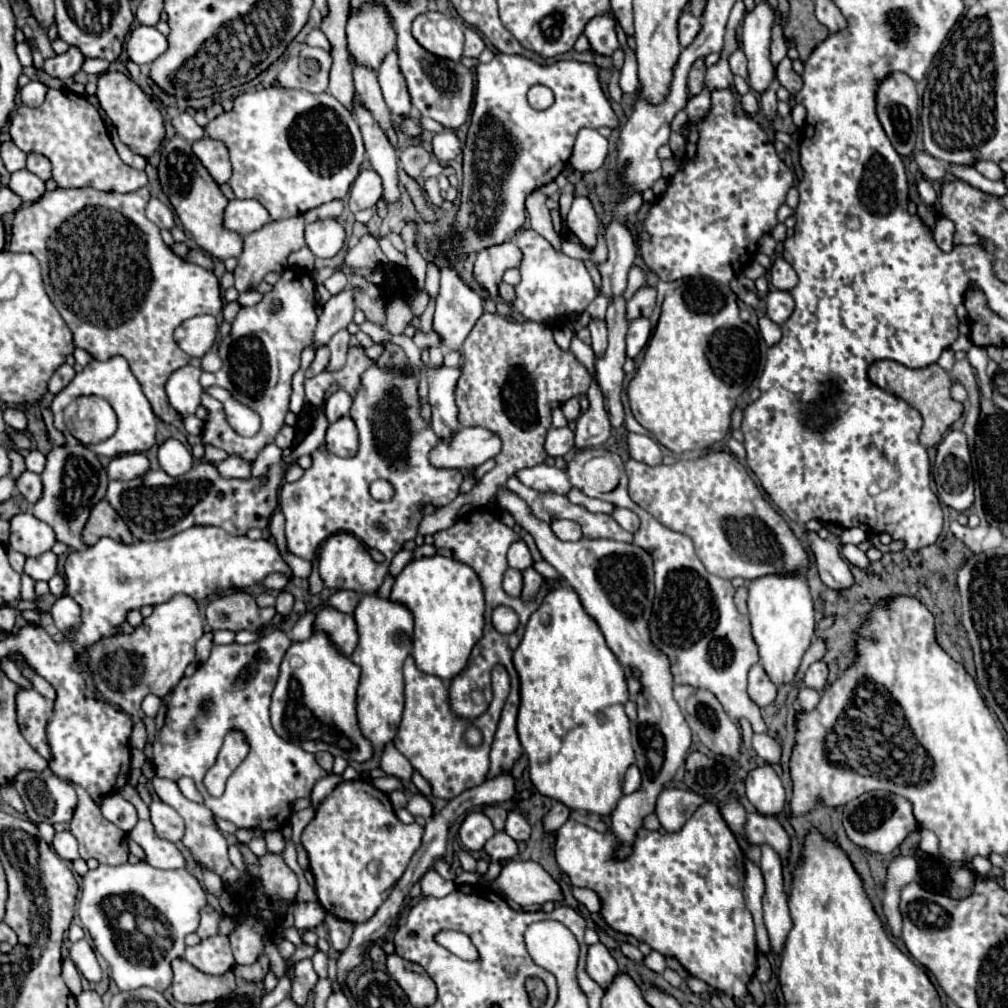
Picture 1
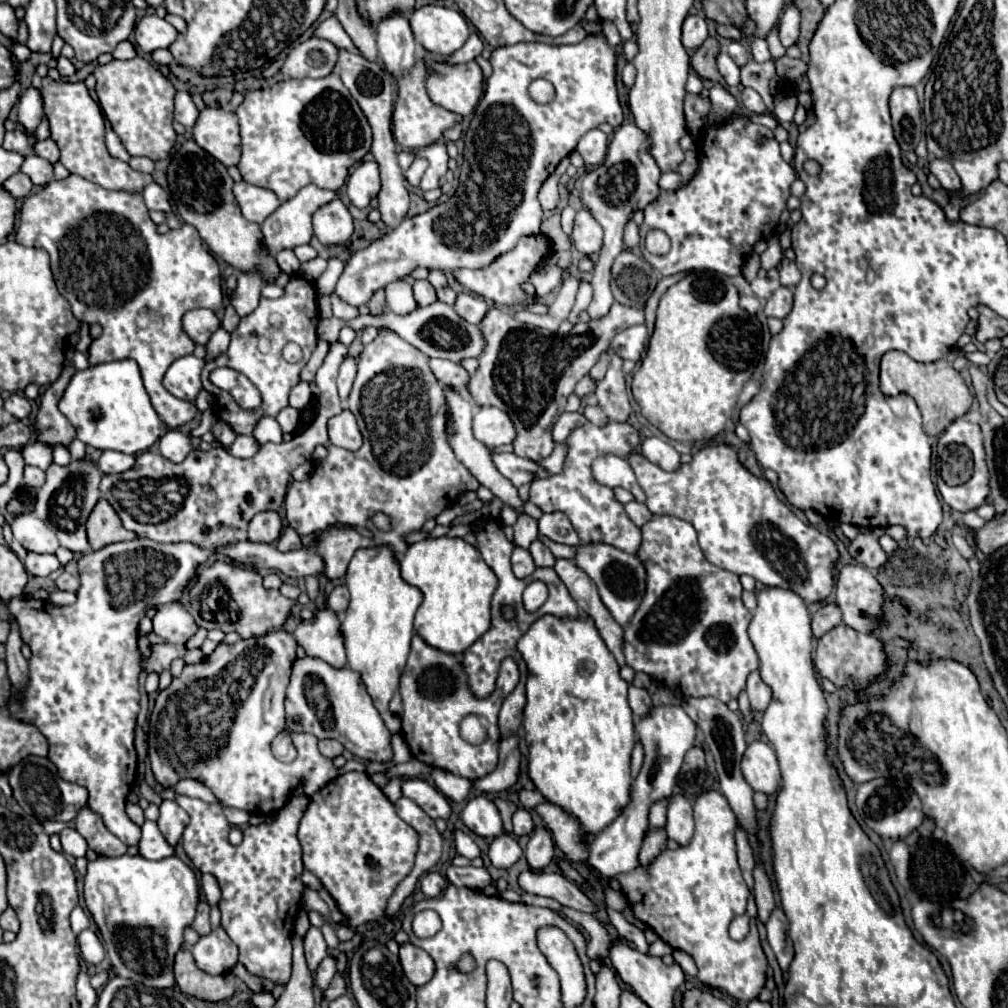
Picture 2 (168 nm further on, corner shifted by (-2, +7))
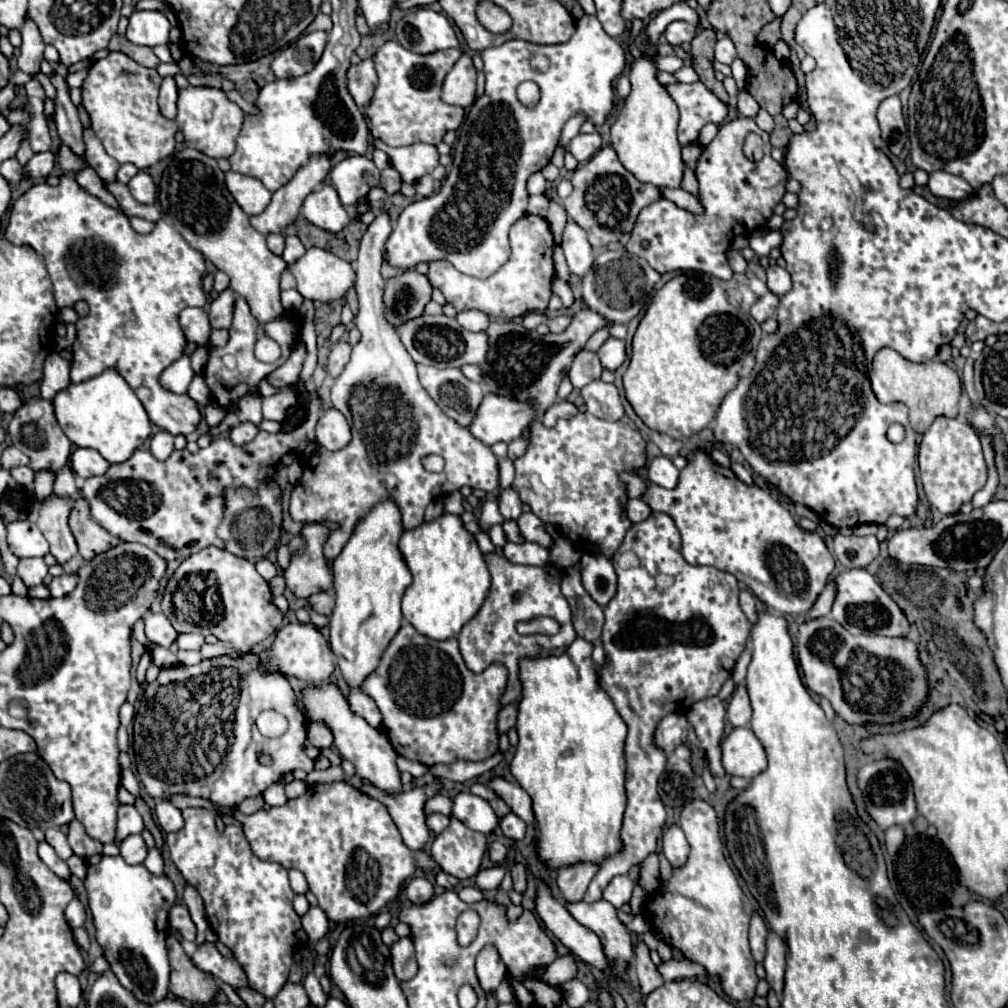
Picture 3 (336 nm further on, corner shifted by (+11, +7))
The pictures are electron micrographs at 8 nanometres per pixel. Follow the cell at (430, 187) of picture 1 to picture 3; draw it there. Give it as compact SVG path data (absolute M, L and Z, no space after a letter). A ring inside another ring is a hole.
M374 140L376 148L384 148L390 156L392 166L400 172L402 182L414 184L424 174L430 174L438 166L438 150L432 144L410 144L404 148L392 148L382 144L382 140Z

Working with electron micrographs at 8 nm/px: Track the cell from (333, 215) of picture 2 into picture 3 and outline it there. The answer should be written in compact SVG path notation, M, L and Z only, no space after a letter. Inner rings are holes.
M322 186L318 190L314 190L302 204L302 212L300 212L310 224L328 230L328 232L340 232L348 222L348 214L342 208L338 194L334 192L332 186Z

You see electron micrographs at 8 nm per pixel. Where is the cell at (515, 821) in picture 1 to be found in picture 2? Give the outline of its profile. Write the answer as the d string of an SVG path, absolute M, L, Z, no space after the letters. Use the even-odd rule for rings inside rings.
M519 808L515 814L513 814L513 832L515 836L525 836L525 834L531 834L533 832L533 820L531 820L531 814L529 810L525 808Z

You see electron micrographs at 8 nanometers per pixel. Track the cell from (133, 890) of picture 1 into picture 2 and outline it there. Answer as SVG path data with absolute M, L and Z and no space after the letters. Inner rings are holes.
M123 854L123 856L117 856L117 858L105 858L105 856L99 856L95 862L89 862L87 866L87 876L85 876L85 904L93 916L93 920L97 922L99 926L99 932L101 932L101 940L103 940L103 946L107 944L107 954L111 958L111 964L113 964L113 970L117 976L123 976L123 978L131 978L147 988L173 988L175 986L175 978L173 978L173 960L175 960L175 954L177 950L181 948L183 944L183 930L193 922L193 916L195 916L195 908L197 908L197 900L199 900L199 884L197 884L197 878L193 874L193 870L183 864L177 856L169 856L169 858L163 858L163 860L145 860L143 856L129 856L129 854Z

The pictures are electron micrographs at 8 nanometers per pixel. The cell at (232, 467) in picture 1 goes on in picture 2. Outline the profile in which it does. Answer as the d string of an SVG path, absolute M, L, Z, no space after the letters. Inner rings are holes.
M237 436L237 440L231 444L229 452L237 458L251 458L259 450L259 442L253 436Z

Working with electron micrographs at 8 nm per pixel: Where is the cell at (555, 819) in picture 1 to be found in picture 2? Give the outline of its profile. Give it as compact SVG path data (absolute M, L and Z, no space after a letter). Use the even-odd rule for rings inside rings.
M539 828L533 832L527 848L525 848L525 858L529 862L531 870L543 870L551 860L553 860L553 840L549 830Z

